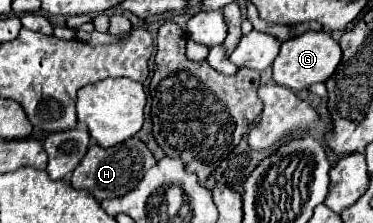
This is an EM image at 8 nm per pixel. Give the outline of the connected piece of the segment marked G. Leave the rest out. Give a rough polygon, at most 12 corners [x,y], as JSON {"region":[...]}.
{"region":[[329,32],[289,38],[273,80],[293,92],[325,82],[341,62]]}

